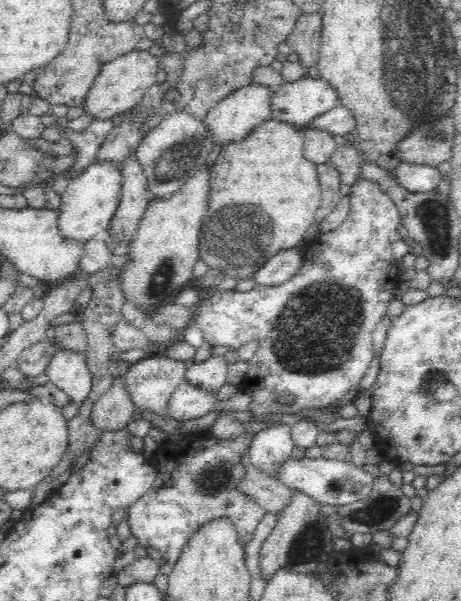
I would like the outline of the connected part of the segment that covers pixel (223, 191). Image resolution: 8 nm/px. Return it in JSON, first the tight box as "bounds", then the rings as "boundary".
{"bounds":[199,118,321,281],"boundary":[[[270,118],[254,127],[242,142],[223,145],[209,169],[209,203],[199,241],[200,260],[207,267],[220,270],[236,281],[246,280],[252,278],[275,253],[306,243],[307,231],[316,222],[320,207],[321,186],[316,173],[317,165],[304,158],[303,142],[300,128]]]}

